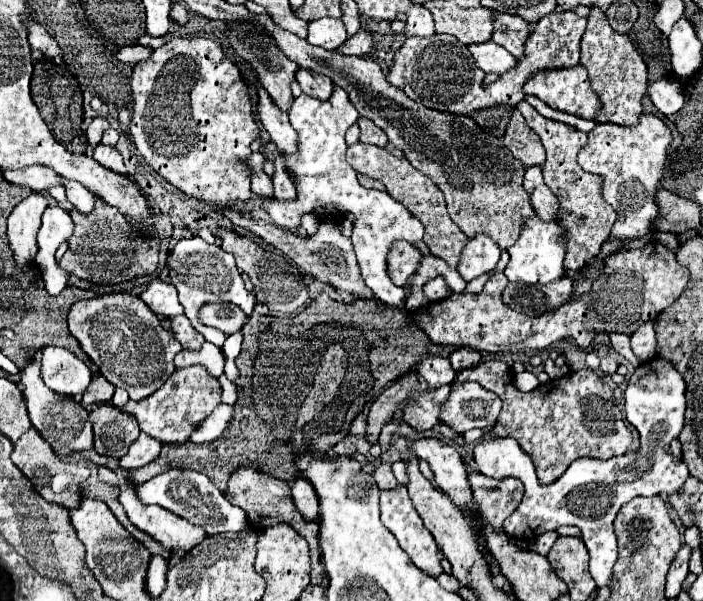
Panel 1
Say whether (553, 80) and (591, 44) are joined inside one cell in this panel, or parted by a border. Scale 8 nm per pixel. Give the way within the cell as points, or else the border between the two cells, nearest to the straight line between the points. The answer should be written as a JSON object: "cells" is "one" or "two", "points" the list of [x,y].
{"cells":"two","points":[[580,64],[586,68],[592,89],[596,91],[602,102],[602,110],[601,113],[598,113],[596,120]]}

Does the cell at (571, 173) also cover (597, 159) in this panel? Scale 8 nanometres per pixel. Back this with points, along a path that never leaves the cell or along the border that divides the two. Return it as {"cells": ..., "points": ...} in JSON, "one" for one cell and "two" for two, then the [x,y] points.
{"cells":"two","points":[[588,134],[586,146],[578,153],[578,163],[579,166],[582,166],[583,170],[589,171],[591,174],[598,174],[603,178],[602,188]]}

